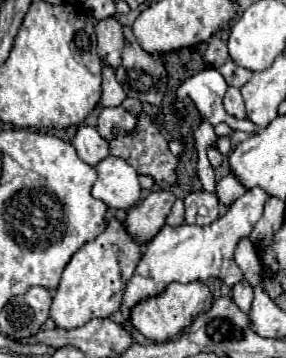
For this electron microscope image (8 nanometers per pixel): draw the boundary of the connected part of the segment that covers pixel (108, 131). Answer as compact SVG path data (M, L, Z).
M122 106L116 108L102 108L102 114L98 118L98 132L104 140L112 140L120 134L132 134L136 128L138 118L134 118L130 112L126 112Z

